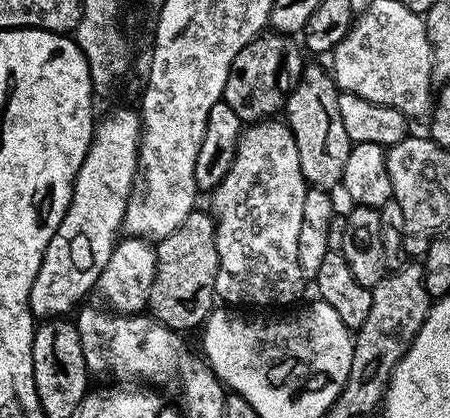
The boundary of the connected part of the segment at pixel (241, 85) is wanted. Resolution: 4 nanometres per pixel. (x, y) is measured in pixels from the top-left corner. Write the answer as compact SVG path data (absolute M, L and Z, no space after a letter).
M266 30L254 38L250 44L243 46L239 54L235 54L235 62L231 62L231 70L227 74L224 100L235 114L246 125L256 124L258 120L276 117L284 109L290 92L301 77L303 48L297 44L292 35L285 35L274 30Z

